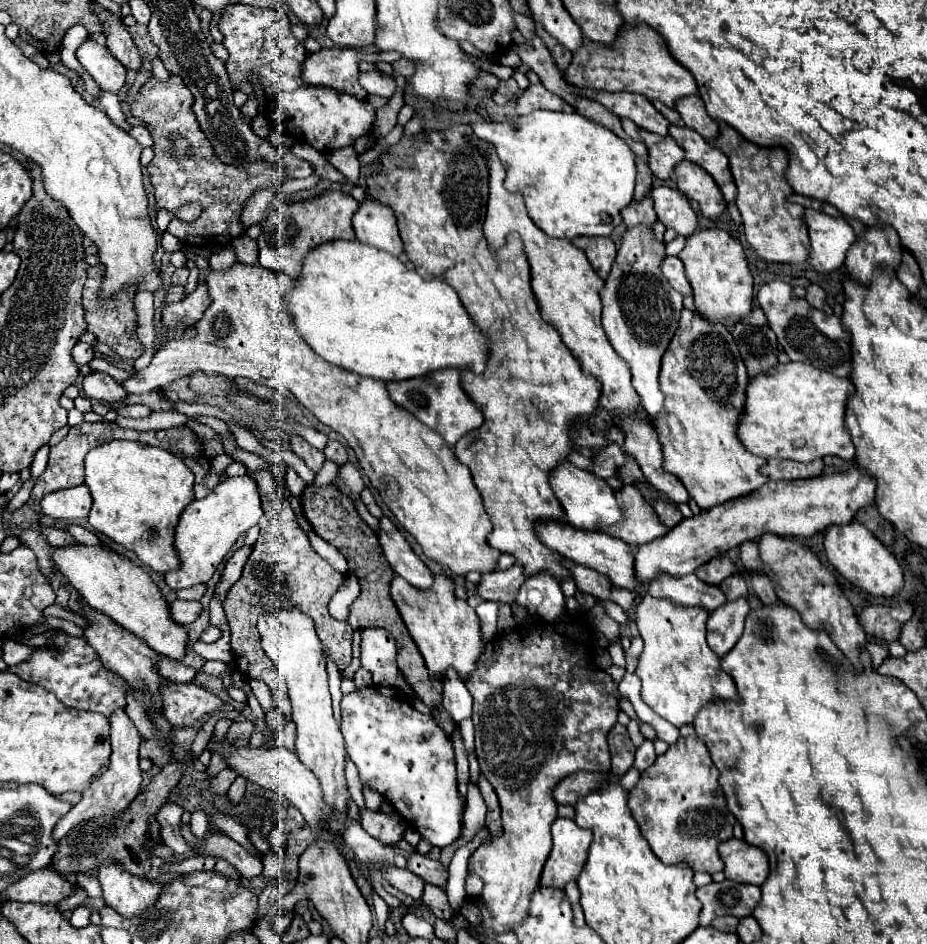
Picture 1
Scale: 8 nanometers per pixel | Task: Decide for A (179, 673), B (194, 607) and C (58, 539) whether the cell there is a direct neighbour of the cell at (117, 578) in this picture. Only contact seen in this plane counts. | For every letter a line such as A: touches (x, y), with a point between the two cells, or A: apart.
A: touches (171, 658)
B: touches (172, 617)
C: touches (64, 546)

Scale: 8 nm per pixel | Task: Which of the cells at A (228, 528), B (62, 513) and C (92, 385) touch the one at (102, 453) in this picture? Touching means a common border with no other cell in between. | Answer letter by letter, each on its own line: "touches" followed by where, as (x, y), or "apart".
A: touches (173, 538)
B: touches (91, 499)
C: apart

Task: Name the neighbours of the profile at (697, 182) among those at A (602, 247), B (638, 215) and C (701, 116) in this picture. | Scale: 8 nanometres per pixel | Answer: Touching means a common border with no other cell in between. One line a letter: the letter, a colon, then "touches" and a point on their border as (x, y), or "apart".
A: apart
B: apart
C: apart

